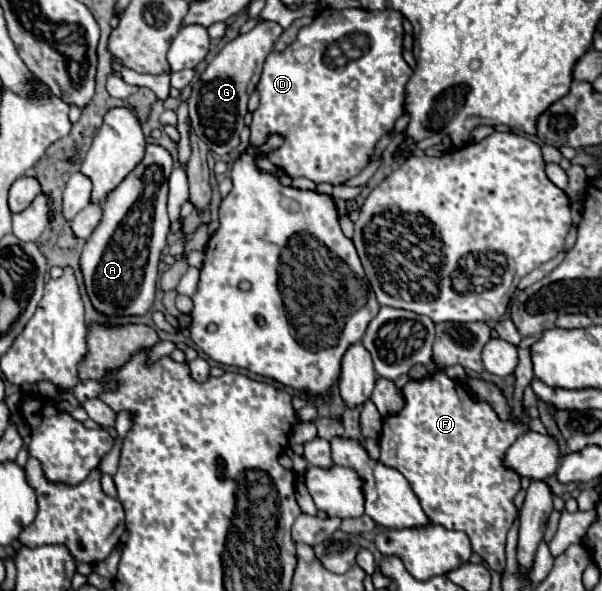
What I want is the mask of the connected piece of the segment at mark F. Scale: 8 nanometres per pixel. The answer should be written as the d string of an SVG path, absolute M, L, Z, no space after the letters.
M437 370L437 372L433 372L433 374L429 374L427 378L421 378L421 380L409 380L409 382L403 386L401 392L403 392L403 398L405 398L403 410L401 410L399 414L387 416L387 418L383 420L383 430L381 430L381 438L379 438L381 462L383 462L385 466L397 468L397 470L407 478L411 490L413 490L415 496L419 498L419 504L421 504L423 512L427 514L427 518L429 518L431 522L439 522L439 524L443 524L443 526L449 528L449 530L463 530L463 532L469 536L469 540L471 540L473 552L477 552L477 554L487 562L487 566L489 566L491 570L503 572L503 568L505 568L505 538L507 538L507 532L509 532L509 528L511 528L511 524L513 524L513 520L515 520L515 516L517 516L517 508L515 508L515 504L513 504L513 496L515 496L515 494L519 492L519 488L521 488L521 486L519 486L519 476L515 474L515 470L507 468L507 466L503 464L503 460L505 460L507 448L509 448L521 434L525 434L525 432L529 430L529 426L527 426L525 422L521 422L521 420L501 420L501 418L495 414L495 410L489 406L489 402L477 400L461 382L449 378L449 376L445 374L445 370Z

